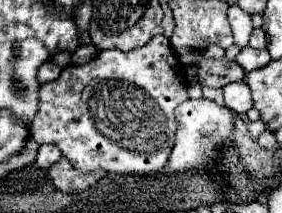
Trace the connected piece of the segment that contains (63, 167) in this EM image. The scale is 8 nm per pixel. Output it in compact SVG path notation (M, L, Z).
M61 157L61 159L49 169L49 177L51 177L51 181L55 183L55 187L57 187L59 191L65 191L65 193L83 191L83 189L95 185L103 175L105 175L105 171L91 171L91 173L77 171L75 167L71 167L71 163L69 163L65 157Z

